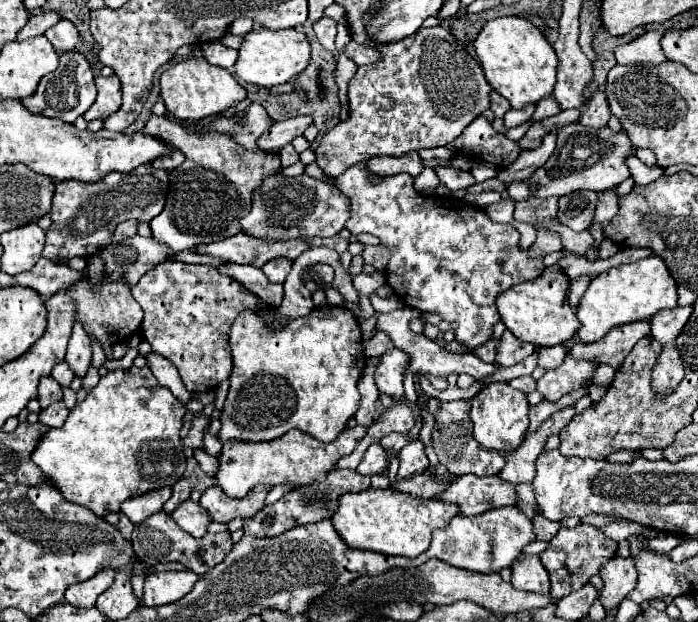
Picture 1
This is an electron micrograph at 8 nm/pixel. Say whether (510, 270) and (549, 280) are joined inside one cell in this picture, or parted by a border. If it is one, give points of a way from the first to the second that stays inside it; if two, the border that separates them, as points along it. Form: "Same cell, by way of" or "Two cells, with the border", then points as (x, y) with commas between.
Two cells, with the border (501, 320), (499, 314), (497, 314), (495, 304), (497, 296), (510, 289), (510, 287), (514, 287), (514, 285), (538, 279), (544, 272), (545, 267)

